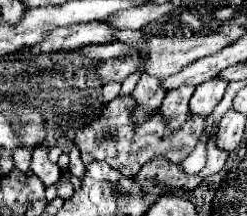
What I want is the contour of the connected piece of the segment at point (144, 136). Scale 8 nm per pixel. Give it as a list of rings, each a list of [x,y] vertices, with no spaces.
[[[131,95],[115,97],[113,101],[107,103],[105,113],[99,121],[91,123],[89,127],[85,127],[83,131],[79,131],[75,135],[83,163],[105,159],[113,169],[119,169],[123,175],[129,177],[129,175],[135,175],[149,159],[153,159],[157,155],[165,155],[169,161],[181,163],[187,155],[193,153],[193,147],[197,147],[201,135],[205,133],[207,117],[203,117],[203,115],[189,113],[189,119],[185,119],[185,123],[177,131],[173,131],[165,123],[165,117],[159,111],[153,113],[153,119],[145,119],[145,123],[141,123],[141,125],[133,123],[133,119],[129,119],[129,111],[133,111],[133,107],[135,107],[135,103],[133,103]]]

